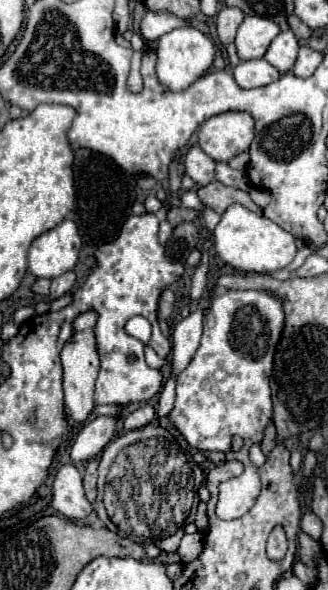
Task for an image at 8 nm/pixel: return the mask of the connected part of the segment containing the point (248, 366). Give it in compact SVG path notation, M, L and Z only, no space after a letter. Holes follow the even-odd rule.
M224 290L212 300L210 308L204 314L204 334L200 348L196 350L188 368L176 378L176 402L168 418L178 426L188 444L198 450L222 450L226 454L226 460L240 460L244 464L244 472L240 478L232 478L220 484L220 500L216 506L216 514L222 520L232 520L246 514L260 494L258 468L250 462L248 450L252 444L262 442L264 428L274 416L270 374L274 368L274 350L282 338L284 318L286 316L282 314L282 302L278 302L278 298L274 298L272 294L260 290ZM234 436L244 438L244 446L240 452L232 452L230 448Z

